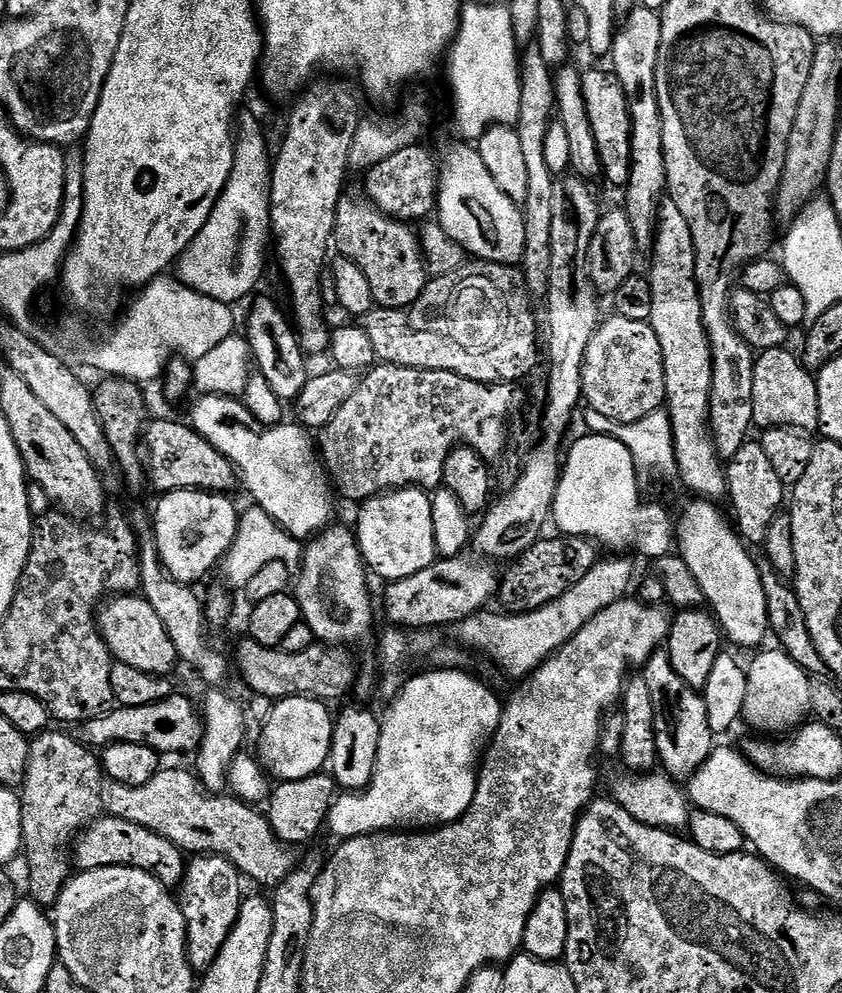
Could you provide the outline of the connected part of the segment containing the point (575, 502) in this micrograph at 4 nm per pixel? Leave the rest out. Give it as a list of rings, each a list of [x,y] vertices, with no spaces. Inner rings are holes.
[[[584,434],[569,452],[567,449],[553,498],[551,519],[554,524],[556,520],[565,537],[582,536],[604,548],[613,548],[616,554],[635,550],[641,557],[669,555],[674,548],[673,517],[668,517],[667,510],[656,504],[649,508],[640,505],[636,479],[636,463],[622,442],[609,436]]]

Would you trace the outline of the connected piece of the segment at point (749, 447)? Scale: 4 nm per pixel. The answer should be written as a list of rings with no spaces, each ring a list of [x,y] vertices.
[[[758,442],[744,444],[742,450],[738,450],[738,454],[734,454],[734,458],[727,461],[726,479],[726,500],[727,503],[732,503],[731,519],[740,539],[749,545],[763,545],[766,530],[770,530],[770,522],[774,522],[774,518],[786,504],[786,485],[782,478],[778,478],[778,474],[774,474],[774,465],[766,458],[766,450],[762,450]]]

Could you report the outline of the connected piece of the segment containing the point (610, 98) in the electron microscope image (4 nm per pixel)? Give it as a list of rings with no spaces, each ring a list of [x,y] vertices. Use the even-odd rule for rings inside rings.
[[[600,68],[587,69],[582,78],[582,94],[590,130],[594,130],[594,142],[598,142],[600,171],[603,179],[608,179],[614,187],[627,189],[632,173],[632,119],[630,102],[622,82],[618,82],[615,71],[603,72]]]

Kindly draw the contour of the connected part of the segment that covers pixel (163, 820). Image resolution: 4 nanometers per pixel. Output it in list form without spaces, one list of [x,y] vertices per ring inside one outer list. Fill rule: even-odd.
[[[161,767],[159,772],[146,782],[146,786],[126,786],[125,784],[105,783],[100,789],[100,797],[104,803],[103,811],[109,816],[117,816],[126,822],[134,822],[138,826],[146,826],[146,830],[154,830],[154,834],[162,834],[174,846],[178,846],[185,854],[203,854],[205,856],[221,856],[230,861],[240,872],[241,877],[253,880],[256,884],[265,884],[268,890],[275,889],[297,867],[298,859],[291,847],[283,844],[276,837],[270,826],[267,815],[263,811],[255,812],[251,803],[245,802],[231,794],[213,794],[200,783],[195,771],[184,768]]]

